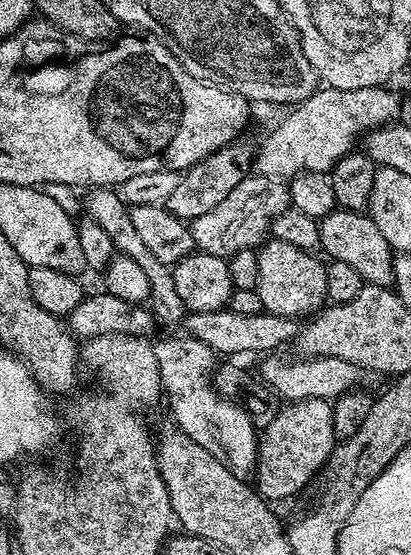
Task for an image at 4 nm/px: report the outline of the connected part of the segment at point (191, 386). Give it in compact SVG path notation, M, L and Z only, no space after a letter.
M188 334L169 336L166 340L156 341L153 344L155 358L159 362L159 374L164 399L169 399L169 412L173 415L172 423L191 438L191 442L199 442L203 450L221 457L234 472L238 474L252 473L257 466L257 450L259 447L259 432L253 427L253 420L240 404L226 400L213 387L212 375L215 371L215 354L203 342Z

